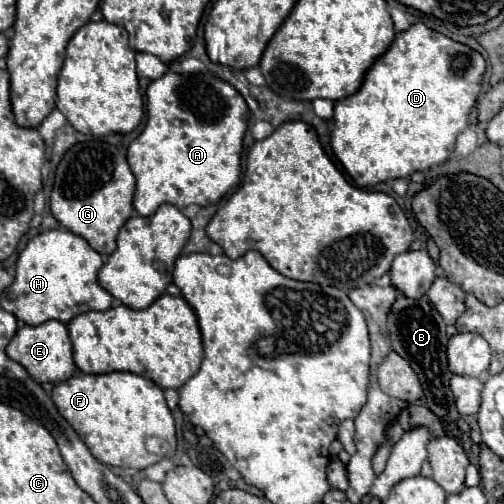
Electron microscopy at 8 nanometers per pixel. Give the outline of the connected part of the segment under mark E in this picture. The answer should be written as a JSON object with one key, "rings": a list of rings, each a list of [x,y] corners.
{"rings":[[[45,321],[37,327],[23,325],[7,345],[7,355],[19,365],[23,365],[31,375],[31,379],[37,383],[59,383],[75,373],[67,327],[59,321]]]}

